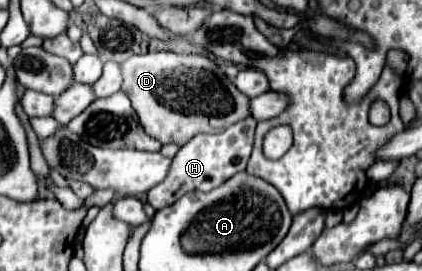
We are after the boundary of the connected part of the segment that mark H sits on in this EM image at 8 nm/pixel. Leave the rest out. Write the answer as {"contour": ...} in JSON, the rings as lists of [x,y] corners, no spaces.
{"contour":[[[245,119],[239,121],[231,127],[227,127],[221,133],[211,133],[211,135],[197,135],[193,137],[187,145],[183,145],[177,155],[173,157],[173,163],[169,165],[169,175],[151,187],[147,191],[147,203],[153,205],[157,211],[163,207],[173,205],[179,197],[183,197],[189,191],[211,191],[225,183],[229,177],[233,177],[239,171],[245,171],[247,159],[253,149],[253,133],[255,133],[257,121]]]}

